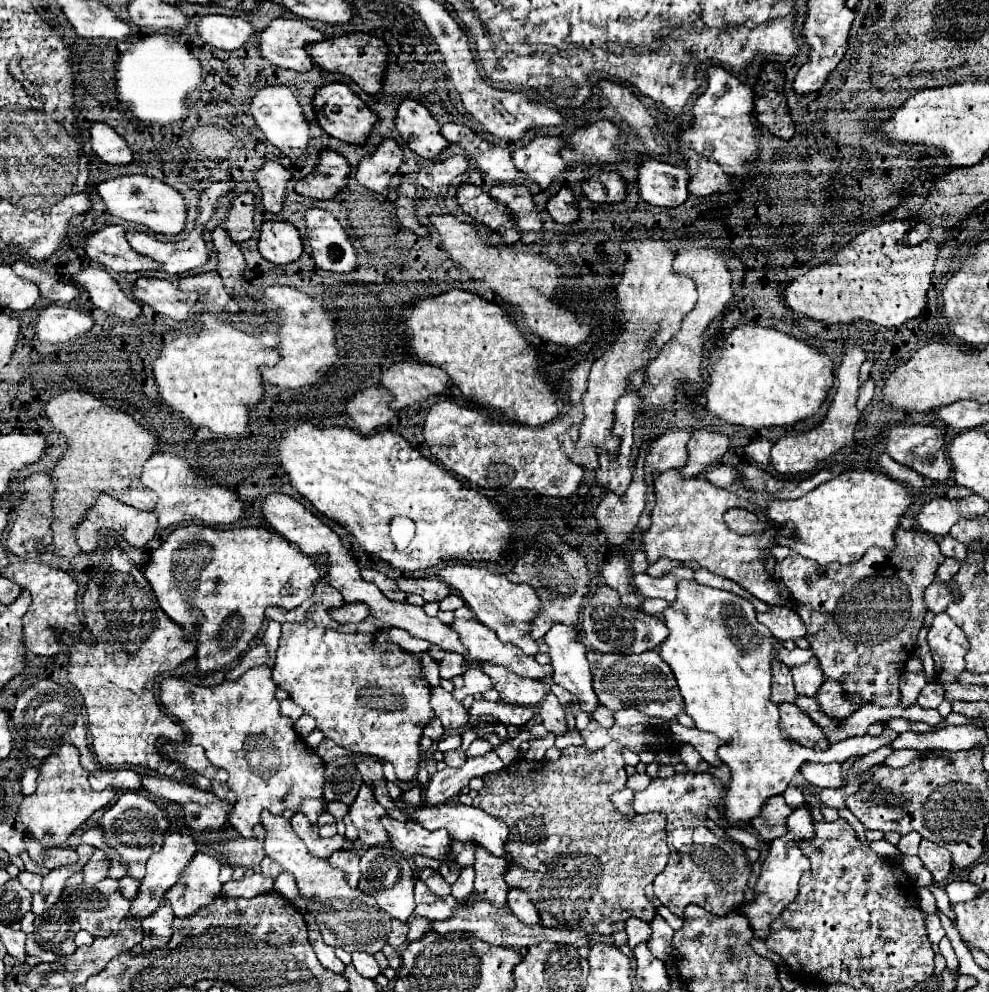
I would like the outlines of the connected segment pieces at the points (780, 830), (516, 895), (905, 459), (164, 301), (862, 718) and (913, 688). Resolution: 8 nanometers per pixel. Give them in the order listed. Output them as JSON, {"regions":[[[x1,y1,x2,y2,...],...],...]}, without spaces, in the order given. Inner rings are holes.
{"regions":[[[781,795,769,799,765,811,761,811,761,819,753,819,753,829,759,833,763,843,771,843,777,837,787,833,787,817,791,815,791,807,785,803]],[[511,889,509,891,509,907,513,915,517,915,523,923,541,923,537,907,531,903,529,895,521,889]],[[897,425,891,427,889,431,889,441,887,441,887,453,901,465,917,471,921,477,927,477,935,483,947,485,953,477,953,465,951,459,947,455,947,441,945,441,945,433,937,427,931,425]],[[141,277,133,285,131,293,135,299,153,307,157,313,177,321,185,321,191,313,191,305,199,299,197,293,185,293,177,289,171,281,153,277]],[[867,703,867,705,861,705,861,707,851,715,851,719,847,719,847,721,843,719,839,729,829,731,827,735,829,735,831,743,843,741,843,739,847,739,847,737,865,733,871,723,881,723,881,721,887,721,887,719,893,719,893,707,879,707,879,705]],[[905,673,905,677,901,679,901,705,909,707,917,703,917,695,921,693,921,689,925,687,925,673]]]}

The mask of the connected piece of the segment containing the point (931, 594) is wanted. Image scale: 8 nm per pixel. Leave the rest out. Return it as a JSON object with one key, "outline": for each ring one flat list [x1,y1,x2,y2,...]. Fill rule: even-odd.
{"outline":[[933,581,925,589,925,605,933,613,943,613,947,609,949,601,957,601,957,599,959,599,959,589,953,581,949,581,949,583]]}

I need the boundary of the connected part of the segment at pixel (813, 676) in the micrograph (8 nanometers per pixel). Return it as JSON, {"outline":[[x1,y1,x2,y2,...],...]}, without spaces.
{"outline":[[815,657,809,663,805,663,805,665,791,667,791,673,793,673,795,691,803,693,803,695,809,695,809,697,813,697,817,693,817,689,825,681,823,671,821,671,821,667,819,667,819,663,817,663]]}

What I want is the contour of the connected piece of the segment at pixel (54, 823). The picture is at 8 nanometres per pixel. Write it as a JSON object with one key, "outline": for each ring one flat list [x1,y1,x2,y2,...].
{"outline":[[61,745,57,753,47,757,37,777,37,791,23,799,19,807,21,823,31,831,39,843,61,847,95,811,107,807,115,797,113,789,93,791,87,781,87,771,81,767,79,749,75,745]]}

